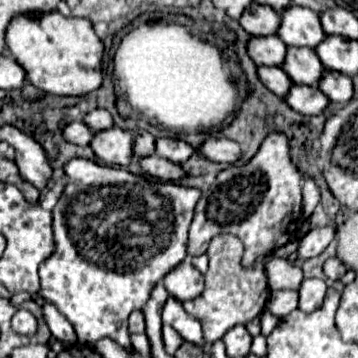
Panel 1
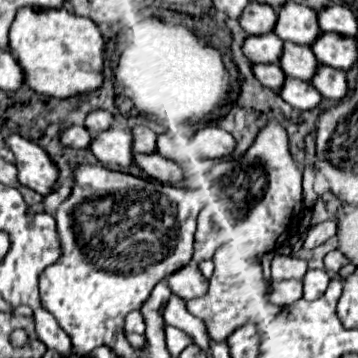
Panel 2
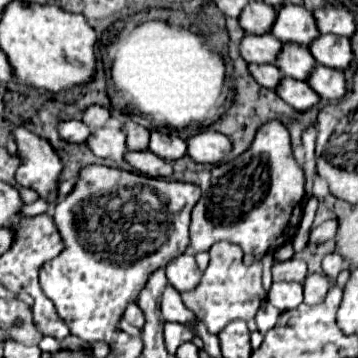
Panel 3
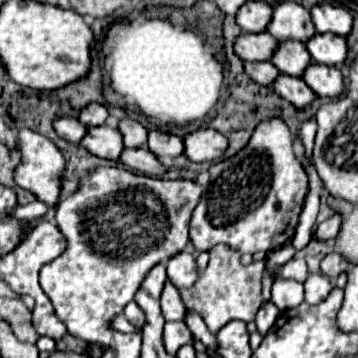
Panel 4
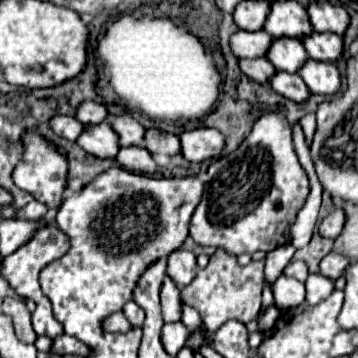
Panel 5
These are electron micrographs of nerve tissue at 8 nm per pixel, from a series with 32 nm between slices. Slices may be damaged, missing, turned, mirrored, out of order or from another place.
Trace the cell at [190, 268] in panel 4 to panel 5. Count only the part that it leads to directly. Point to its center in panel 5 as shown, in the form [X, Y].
[182, 268]

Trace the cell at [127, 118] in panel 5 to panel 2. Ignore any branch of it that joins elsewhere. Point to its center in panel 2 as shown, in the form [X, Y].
[144, 138]

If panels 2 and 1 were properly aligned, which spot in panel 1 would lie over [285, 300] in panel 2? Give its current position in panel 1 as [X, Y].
[283, 309]

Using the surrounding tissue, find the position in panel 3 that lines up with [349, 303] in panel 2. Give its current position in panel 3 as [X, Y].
[349, 310]

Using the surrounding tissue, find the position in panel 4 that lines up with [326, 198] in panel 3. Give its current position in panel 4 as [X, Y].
[326, 198]

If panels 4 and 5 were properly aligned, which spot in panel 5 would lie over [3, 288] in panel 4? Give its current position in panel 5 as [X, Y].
[3, 288]

